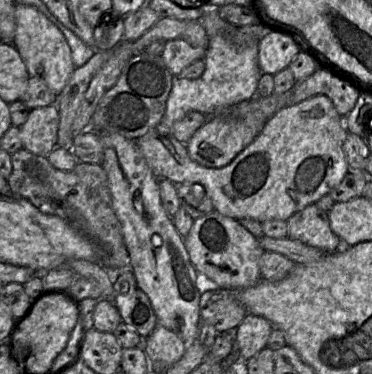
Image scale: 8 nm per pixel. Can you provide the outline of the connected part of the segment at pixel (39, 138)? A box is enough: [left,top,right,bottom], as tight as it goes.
[19,105,59,156]

